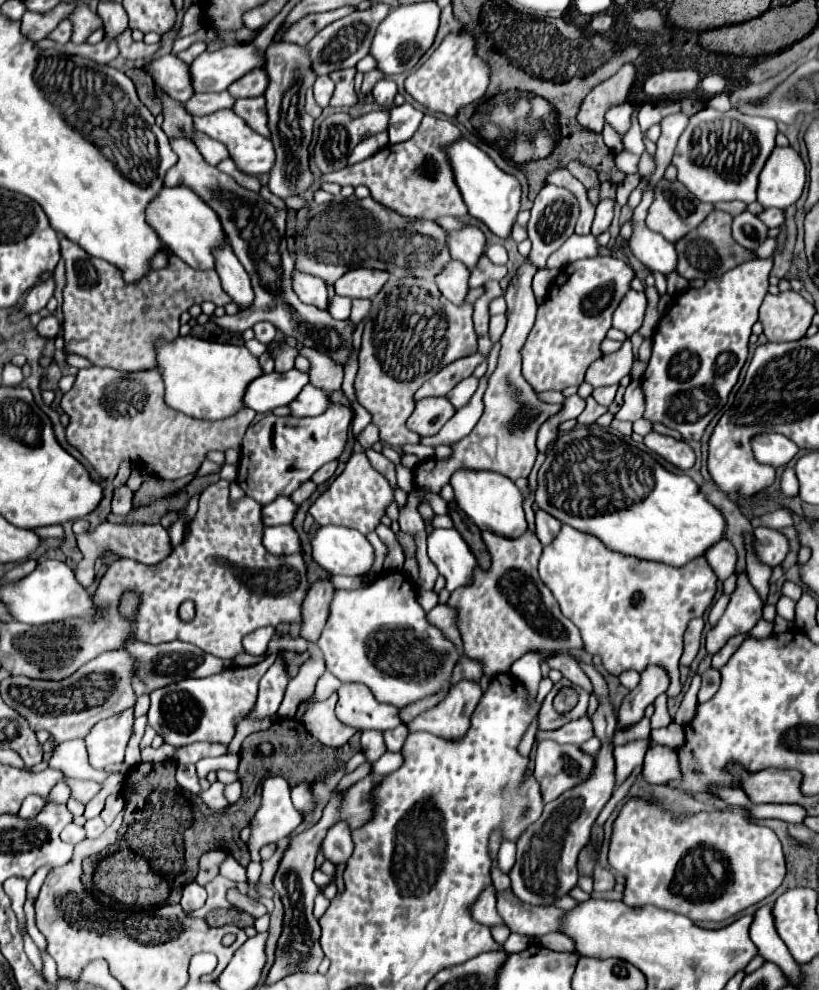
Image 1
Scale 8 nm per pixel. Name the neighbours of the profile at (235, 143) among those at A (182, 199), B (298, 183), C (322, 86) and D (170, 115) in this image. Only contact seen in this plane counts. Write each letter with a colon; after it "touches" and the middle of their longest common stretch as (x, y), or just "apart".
A: apart
B: touches (275, 154)
C: apart
D: touches (193, 124)

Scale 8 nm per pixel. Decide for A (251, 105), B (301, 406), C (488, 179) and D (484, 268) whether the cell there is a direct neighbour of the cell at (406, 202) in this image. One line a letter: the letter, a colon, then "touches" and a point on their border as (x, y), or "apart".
A: apart
B: apart
C: touches (453, 174)
D: apart

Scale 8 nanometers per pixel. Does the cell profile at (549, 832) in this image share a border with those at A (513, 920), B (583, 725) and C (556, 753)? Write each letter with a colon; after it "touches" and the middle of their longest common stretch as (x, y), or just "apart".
A: touches (528, 903)
B: touches (592, 727)
C: touches (576, 784)

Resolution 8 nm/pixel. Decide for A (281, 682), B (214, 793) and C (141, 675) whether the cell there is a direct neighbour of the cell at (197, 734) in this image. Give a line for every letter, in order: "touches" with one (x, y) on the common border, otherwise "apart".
A: touches (258, 685)
B: apart
C: touches (192, 677)

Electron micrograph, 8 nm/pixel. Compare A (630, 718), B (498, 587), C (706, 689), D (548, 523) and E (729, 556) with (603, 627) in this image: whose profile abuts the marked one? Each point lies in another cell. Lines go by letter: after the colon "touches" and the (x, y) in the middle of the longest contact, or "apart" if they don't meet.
A: touches (663, 669)
B: touches (557, 601)
C: apart
D: touches (554, 537)
E: touches (710, 566)

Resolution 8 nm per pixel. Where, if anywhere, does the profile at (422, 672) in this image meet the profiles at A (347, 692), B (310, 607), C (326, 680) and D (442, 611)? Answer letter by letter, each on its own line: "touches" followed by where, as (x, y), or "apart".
A: touches (372, 693)
B: touches (327, 618)
C: touches (335, 675)
D: touches (442, 632)

